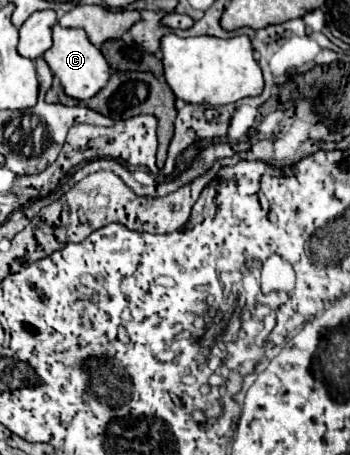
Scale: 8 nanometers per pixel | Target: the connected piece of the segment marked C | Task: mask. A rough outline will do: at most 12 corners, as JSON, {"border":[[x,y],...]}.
{"border":[[53,26],[43,54],[75,100],[93,98],[109,64],[87,34]]}

